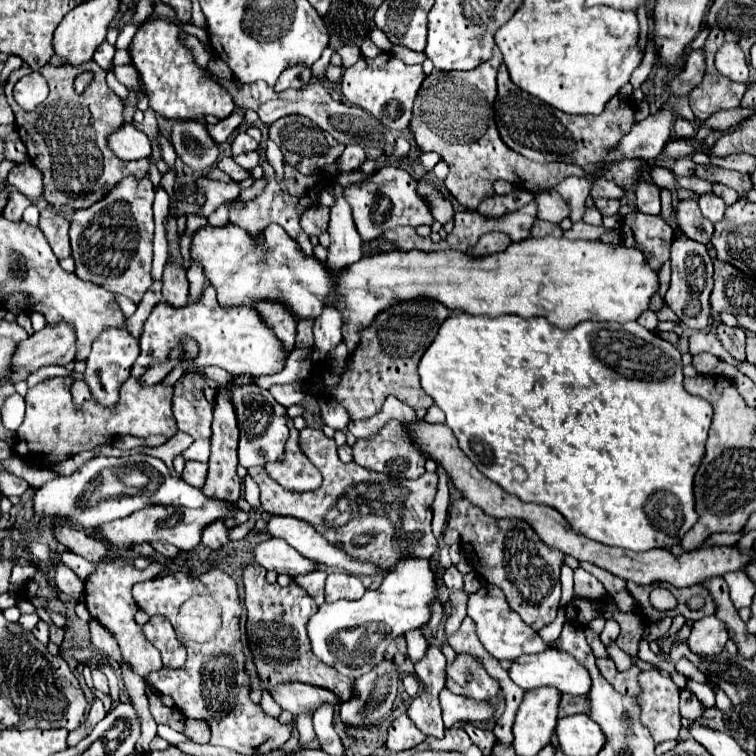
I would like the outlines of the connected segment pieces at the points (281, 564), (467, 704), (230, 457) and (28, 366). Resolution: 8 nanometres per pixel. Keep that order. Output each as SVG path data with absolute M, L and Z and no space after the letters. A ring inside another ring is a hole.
M267 538L253 548L253 560L267 570L287 574L291 578L305 576L317 570L317 562L305 558L281 538Z
M447 688L441 690L441 708L443 708L443 722L445 728L455 726L457 722L489 722L495 718L495 704L493 702L477 702L465 696L451 694Z
M219 392L215 406L213 406L213 436L211 436L211 458L209 458L207 480L201 488L201 492L207 498L219 498L227 502L237 502L239 492L241 492L241 480L237 476L237 440L239 440L239 430L237 430L237 418L235 418L235 408L231 406L229 394Z
M67 322L45 324L43 330L31 334L25 342L19 342L13 368L15 372L7 378L17 382L17 378L27 378L31 372L45 364L65 366L75 360L75 328Z

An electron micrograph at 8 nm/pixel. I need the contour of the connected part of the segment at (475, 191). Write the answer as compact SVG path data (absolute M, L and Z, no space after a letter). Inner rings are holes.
M495 48L493 56L487 62L483 62L481 66L477 66L475 70L471 70L471 72L447 72L447 74L439 74L439 70L433 70L423 80L423 86L421 86L417 98L415 98L415 114L413 114L413 120L411 120L411 126L409 126L411 132L413 132L413 136L415 136L415 142L417 142L417 146L423 152L437 152L437 154L443 156L443 160L449 164L445 188L467 210L475 210L483 198L493 196L493 182L499 180L499 178L509 180L511 184L515 184L521 190L543 192L543 190L555 188L567 176L583 176L585 174L579 166L531 162L531 160L519 156L517 152L509 150L501 142L499 132L495 130L495 120L493 120L493 100L495 100L495 94L497 94L495 76L497 76L497 70L499 70L501 62L503 62L503 56L501 56L499 48Z

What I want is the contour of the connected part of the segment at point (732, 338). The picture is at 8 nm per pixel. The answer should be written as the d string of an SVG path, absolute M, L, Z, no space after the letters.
M725 324L717 326L717 336L723 342L725 350L735 360L745 360L745 330L743 328L729 328Z

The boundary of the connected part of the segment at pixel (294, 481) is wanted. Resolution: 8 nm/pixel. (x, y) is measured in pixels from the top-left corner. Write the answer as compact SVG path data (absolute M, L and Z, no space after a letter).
M293 426L289 430L291 432L285 444L283 460L271 462L265 468L271 474L271 478L275 478L281 486L289 490L295 490L295 492L313 490L321 484L321 474L319 470L315 470L315 466L311 466L311 462L307 462L307 458L303 458L303 454L299 454L299 446L297 446L299 432Z

